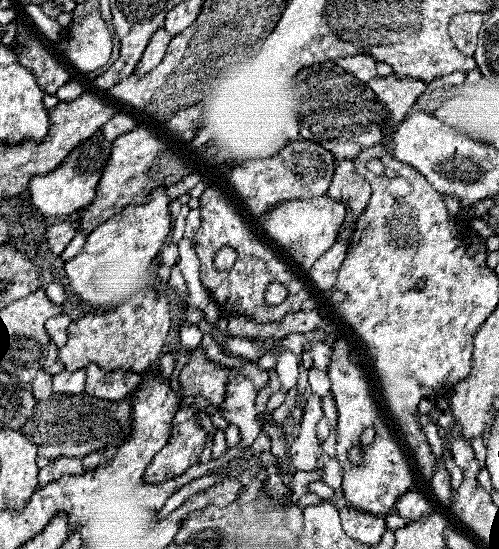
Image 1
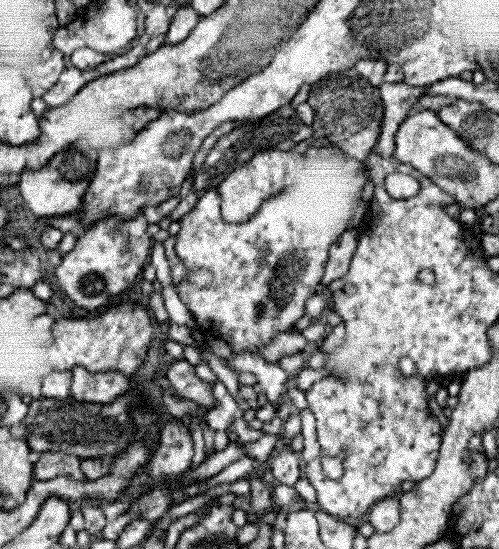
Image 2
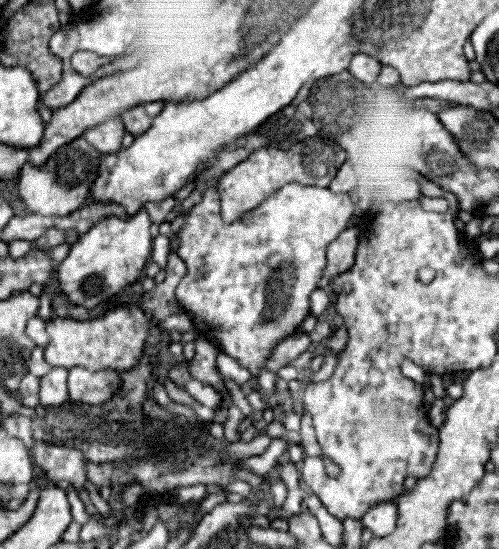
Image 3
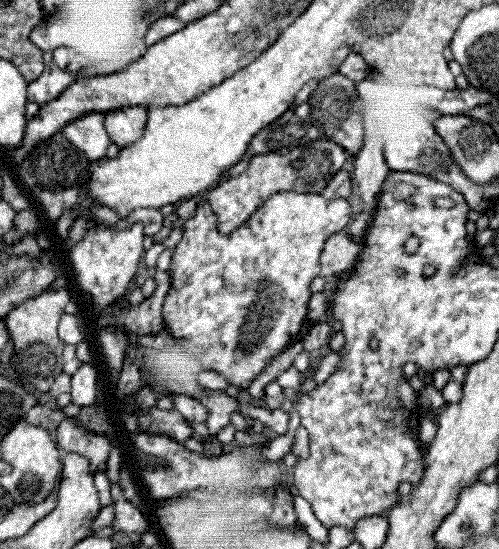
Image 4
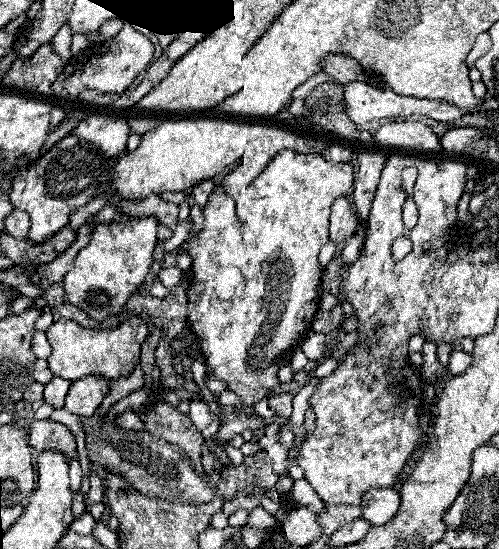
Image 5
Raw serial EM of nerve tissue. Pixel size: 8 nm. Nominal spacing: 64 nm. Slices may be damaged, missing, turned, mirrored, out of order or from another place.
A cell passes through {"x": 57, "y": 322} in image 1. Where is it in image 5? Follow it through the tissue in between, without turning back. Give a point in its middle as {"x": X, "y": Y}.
{"x": 42, "y": 350}

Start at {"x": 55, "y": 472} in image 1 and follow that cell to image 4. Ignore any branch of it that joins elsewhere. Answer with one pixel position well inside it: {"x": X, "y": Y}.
{"x": 71, "y": 437}

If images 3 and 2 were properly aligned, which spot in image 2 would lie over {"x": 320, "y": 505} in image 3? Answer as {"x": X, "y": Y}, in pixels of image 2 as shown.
{"x": 320, "y": 505}

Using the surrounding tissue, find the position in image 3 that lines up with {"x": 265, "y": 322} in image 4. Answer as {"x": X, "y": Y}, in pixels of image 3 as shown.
{"x": 276, "y": 312}

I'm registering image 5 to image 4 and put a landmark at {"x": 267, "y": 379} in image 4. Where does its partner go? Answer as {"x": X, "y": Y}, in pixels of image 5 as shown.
{"x": 277, "y": 366}

